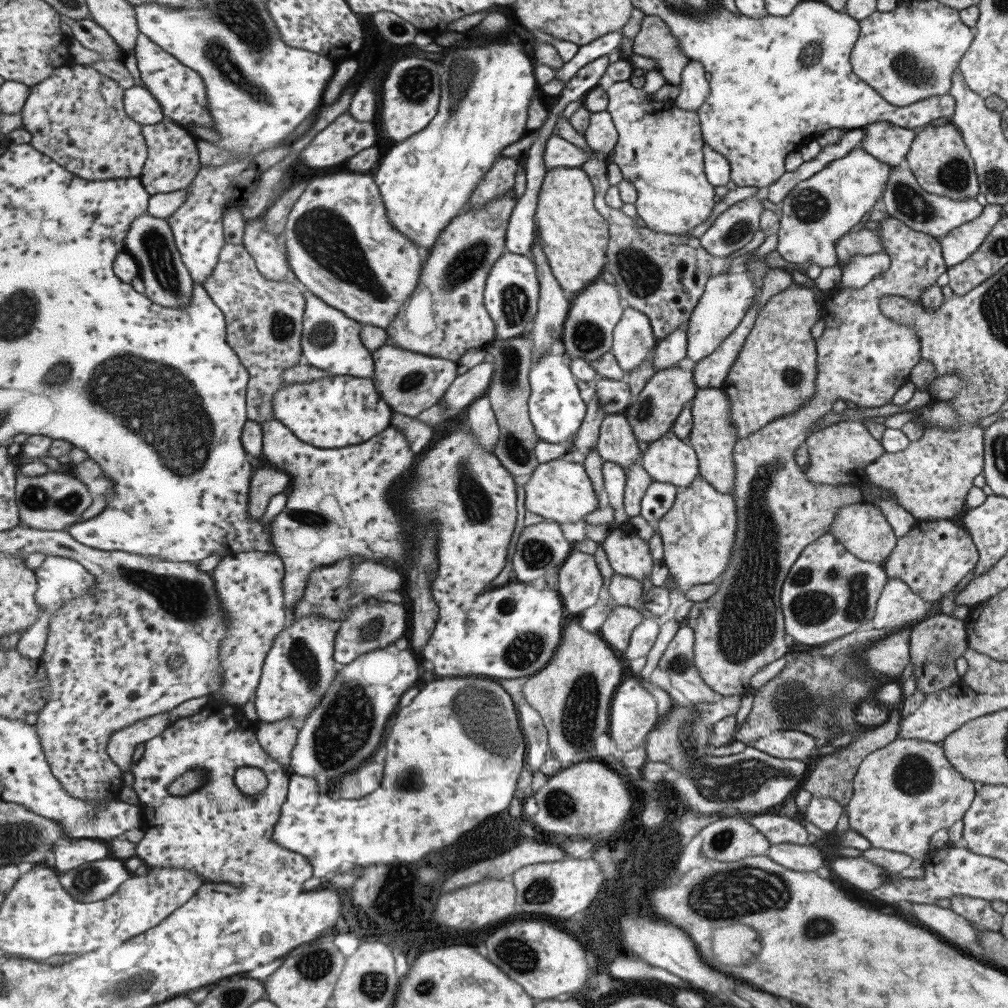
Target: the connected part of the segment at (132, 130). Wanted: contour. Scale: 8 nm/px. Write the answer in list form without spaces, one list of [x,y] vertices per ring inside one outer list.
[[[74,63],[62,66],[52,73],[52,77],[48,77],[47,80],[32,88],[31,94],[21,112],[23,127],[32,135],[31,144],[39,150],[39,152],[50,156],[53,160],[61,163],[61,166],[64,166],[69,172],[79,175],[81,178],[86,178],[90,181],[98,181],[140,177],[144,172],[146,162],[148,162],[148,142],[146,141],[145,135],[142,133],[143,125],[137,122],[133,117],[130,117],[125,108],[125,91],[125,88],[123,88],[119,82],[111,80],[109,76],[103,76],[103,73],[99,72],[95,67]]]

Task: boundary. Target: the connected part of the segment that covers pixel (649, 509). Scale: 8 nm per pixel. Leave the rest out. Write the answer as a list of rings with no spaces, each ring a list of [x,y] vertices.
[[[651,482],[643,497],[640,515],[657,529],[660,520],[673,508],[673,500],[679,490],[669,482]]]

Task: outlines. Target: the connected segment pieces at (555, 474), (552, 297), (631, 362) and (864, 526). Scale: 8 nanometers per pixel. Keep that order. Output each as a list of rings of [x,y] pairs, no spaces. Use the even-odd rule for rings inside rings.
[[[558,459],[540,464],[524,486],[527,510],[543,516],[547,520],[560,524],[565,522],[586,521],[593,512],[600,508],[593,481],[584,464],[575,464],[565,459]]]
[[[539,232],[536,233],[531,257],[536,262],[542,286],[540,312],[533,327],[533,340],[539,348],[537,356],[541,356],[548,353],[563,336],[572,300],[567,300],[566,290],[553,274]]]
[[[635,307],[624,310],[614,333],[612,353],[618,358],[627,374],[649,358],[655,346],[654,328],[648,315]]]
[[[863,502],[840,506],[828,530],[850,553],[864,562],[883,564],[896,545],[892,528],[883,513],[874,505]]]

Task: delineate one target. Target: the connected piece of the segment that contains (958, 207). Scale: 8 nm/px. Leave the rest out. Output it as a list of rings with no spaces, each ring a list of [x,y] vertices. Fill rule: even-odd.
[[[893,167],[885,186],[886,190],[882,192],[881,198],[885,204],[885,212],[911,230],[932,237],[945,236],[949,231],[977,218],[982,211],[981,204],[977,203],[975,198],[951,200],[947,196],[937,196],[925,192],[918,185],[910,170],[897,170]]]

